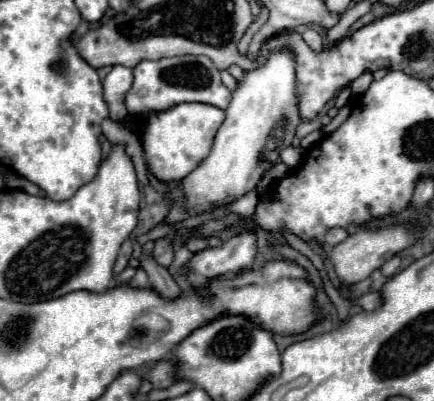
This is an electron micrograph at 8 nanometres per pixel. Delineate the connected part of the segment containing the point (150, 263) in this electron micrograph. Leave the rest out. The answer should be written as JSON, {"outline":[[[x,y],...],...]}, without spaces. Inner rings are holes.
{"outline":[[[146,257],[142,261],[142,267],[148,273],[150,289],[152,291],[156,291],[160,297],[164,297],[168,301],[174,301],[174,299],[182,297],[182,289],[178,287],[178,283],[174,281],[174,277],[168,273],[168,269],[160,267],[152,257]]]}

